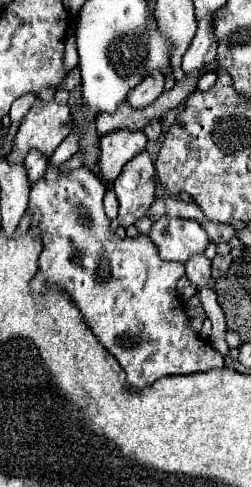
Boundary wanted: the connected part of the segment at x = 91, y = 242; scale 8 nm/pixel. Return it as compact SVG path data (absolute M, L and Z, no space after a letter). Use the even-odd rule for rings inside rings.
M49 164L45 174L37 182L33 182L29 202L29 210L33 210L31 226L41 232L45 246L39 258L39 272L31 282L33 294L41 294L43 282L57 284L61 290L65 290L79 306L83 320L89 324L97 340L117 358L131 386L143 388L163 376L187 376L225 368L223 356L205 340L199 340L199 334L195 334L195 330L191 328L189 316L185 314L185 308L177 298L175 284L185 274L185 266L159 260L155 246L145 234L121 240L111 230L111 220L103 210L105 192L105 184L87 168L61 174L59 166Z

